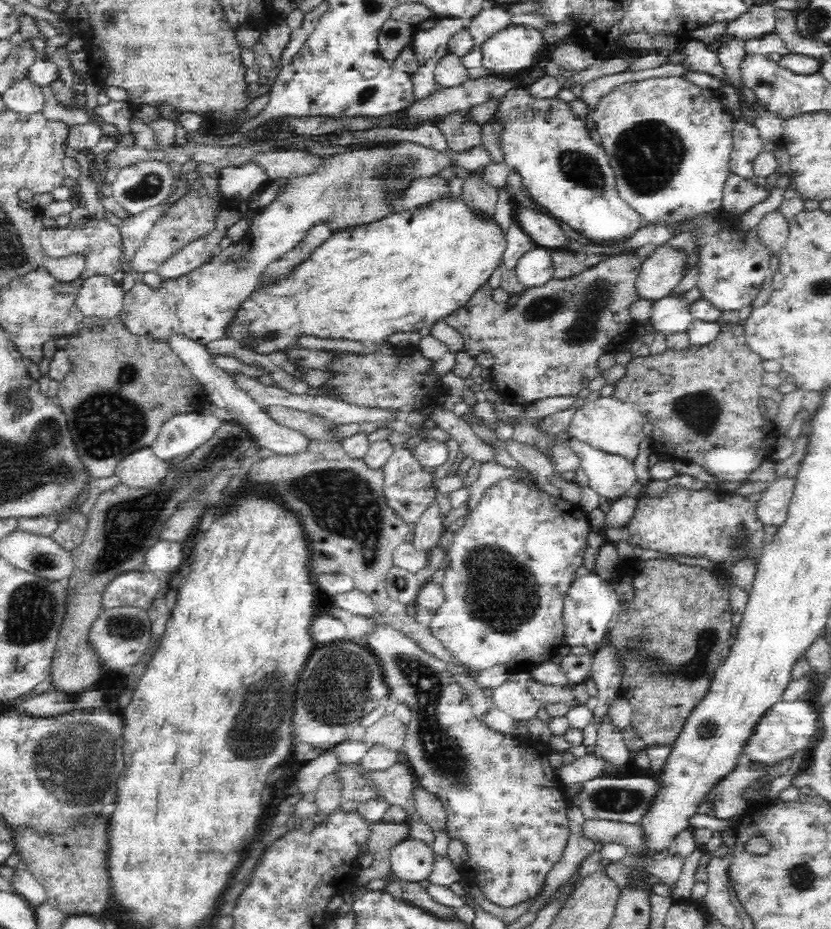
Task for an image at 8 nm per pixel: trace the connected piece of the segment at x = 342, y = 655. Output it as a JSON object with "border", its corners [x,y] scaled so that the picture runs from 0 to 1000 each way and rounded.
{"border":[[[421,688],[380,696],[373,710],[368,713],[361,730],[363,732],[356,736],[359,741],[356,741],[354,773],[351,773],[354,792],[361,797],[361,802],[373,801],[385,809],[394,809],[403,802],[419,797],[421,788],[428,781],[433,781],[433,775],[443,771],[443,767],[457,757],[463,757],[468,752],[468,742],[462,737],[461,723],[455,713],[438,695],[428,694]]]}

